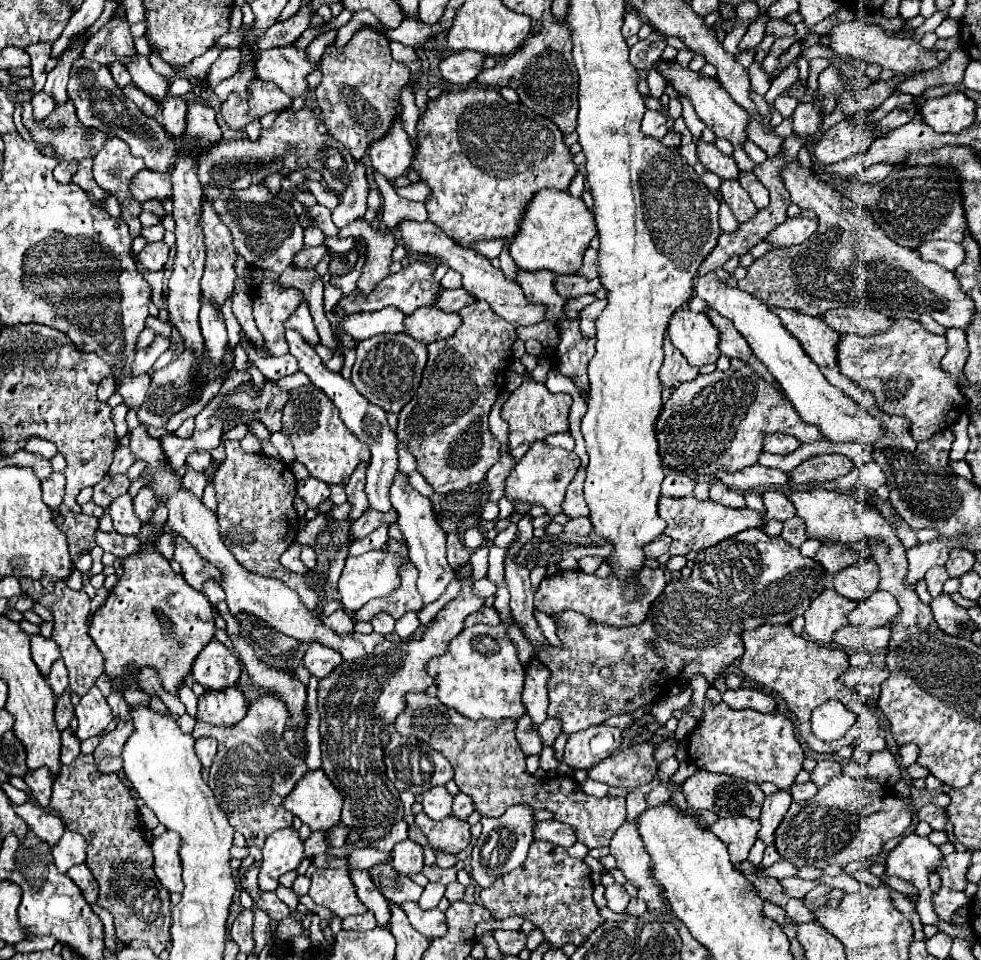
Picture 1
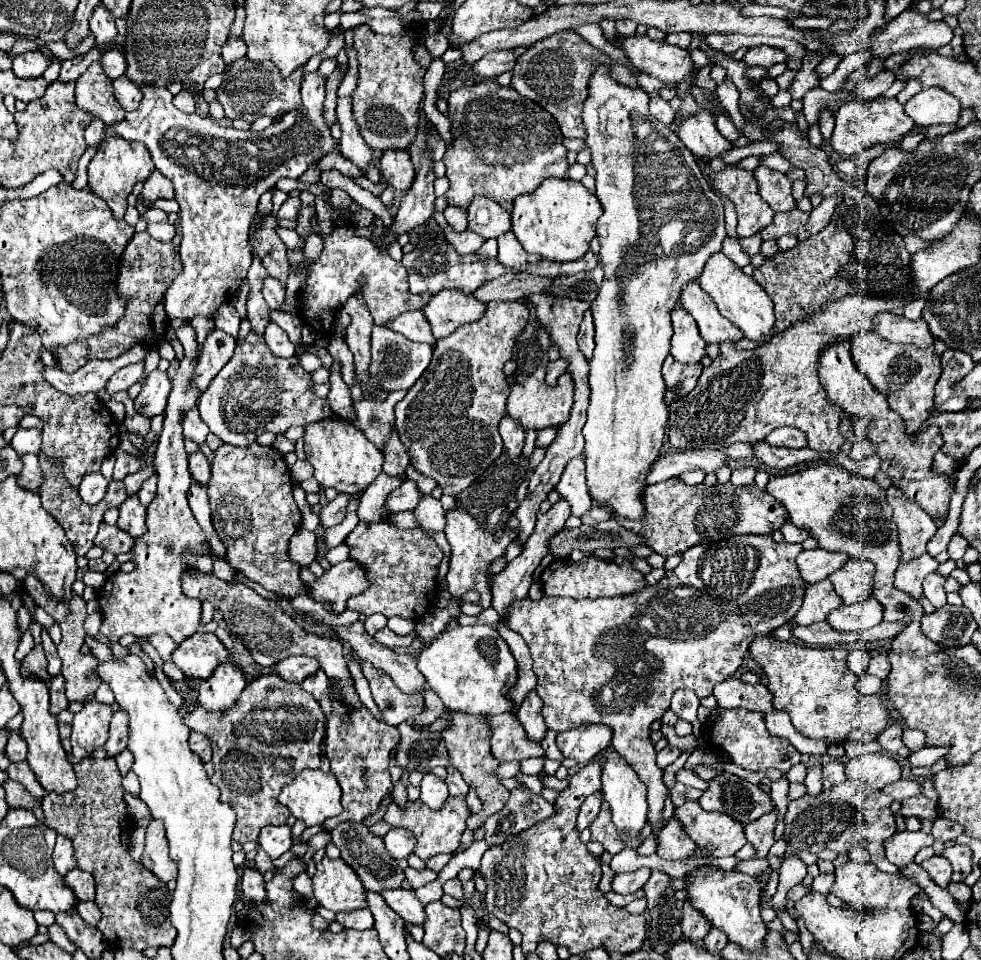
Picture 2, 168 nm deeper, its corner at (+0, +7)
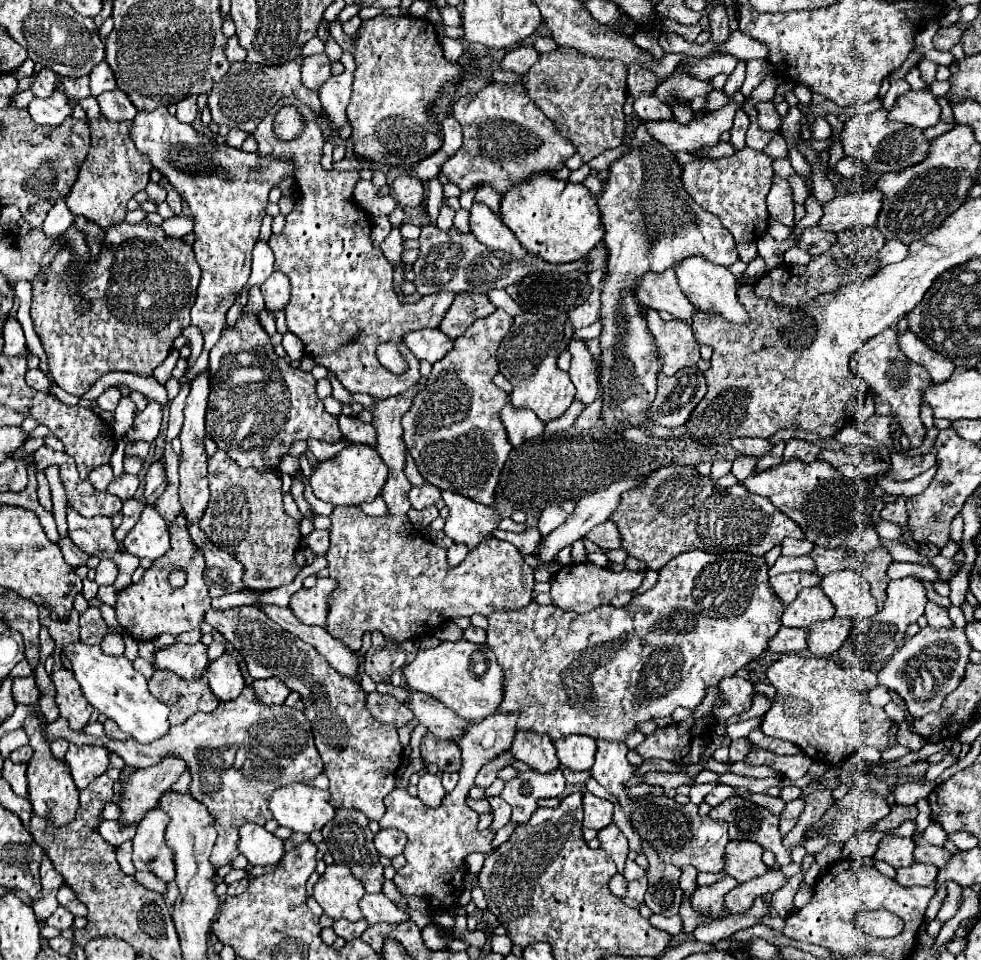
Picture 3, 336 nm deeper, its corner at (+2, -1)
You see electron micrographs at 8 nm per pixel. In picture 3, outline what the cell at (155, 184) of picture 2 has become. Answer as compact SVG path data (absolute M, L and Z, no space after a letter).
M161 178L161 186L167 190L167 204L169 204L169 208L175 212L175 214L181 214L181 198L177 196L177 192L173 190L173 186L165 180L165 178Z

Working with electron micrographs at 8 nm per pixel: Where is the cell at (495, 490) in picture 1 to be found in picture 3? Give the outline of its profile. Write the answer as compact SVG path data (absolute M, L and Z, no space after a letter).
M511 404L501 410L501 420L513 448L519 448L529 438L539 436L545 426L533 412L529 412L529 408L513 408Z

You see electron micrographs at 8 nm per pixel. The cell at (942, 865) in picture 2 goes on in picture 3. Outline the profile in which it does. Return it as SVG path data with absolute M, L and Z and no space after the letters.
M913 862L907 868L897 870L897 882L901 886L929 886L935 882L937 878L937 868L933 868L931 864L919 864Z

